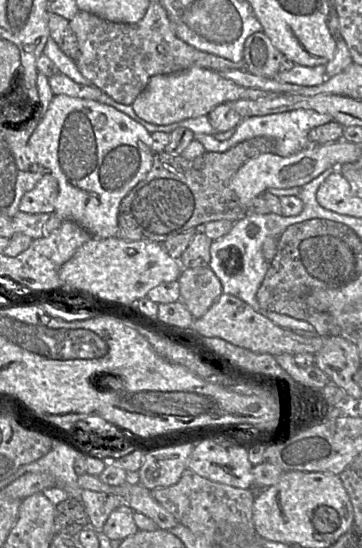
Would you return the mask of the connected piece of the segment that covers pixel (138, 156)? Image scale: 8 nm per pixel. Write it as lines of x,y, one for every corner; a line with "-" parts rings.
54,95
47,111
28,141
36,163
47,169
57,180
59,192
55,214
63,221
71,220
86,229
92,237
116,237
119,207
122,199
145,178
153,164
151,133
117,109
93,100

